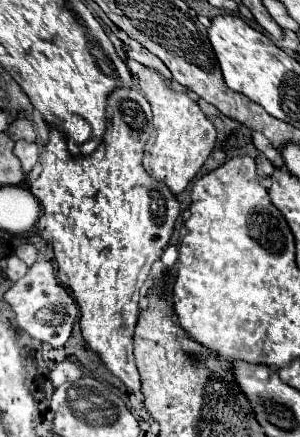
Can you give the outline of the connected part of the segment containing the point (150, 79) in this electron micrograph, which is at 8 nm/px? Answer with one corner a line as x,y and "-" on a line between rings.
143,68
137,72
137,78
141,92
151,104
155,126
151,138
145,144
143,168
153,180
167,184
173,194
179,194
197,176
199,168
211,154
215,146
215,126
209,122
209,118
201,112
197,102
189,94
169,90
159,72

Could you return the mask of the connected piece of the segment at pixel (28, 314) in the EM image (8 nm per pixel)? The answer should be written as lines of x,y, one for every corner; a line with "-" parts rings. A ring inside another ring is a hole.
37,260
29,268
29,272
5,292
5,300
11,304
11,308
17,316
19,328
25,330
29,336
33,336
41,342
47,342
53,348
59,348
69,340
73,322
77,318
77,304
71,298
71,294
65,290
65,286
59,284
51,262

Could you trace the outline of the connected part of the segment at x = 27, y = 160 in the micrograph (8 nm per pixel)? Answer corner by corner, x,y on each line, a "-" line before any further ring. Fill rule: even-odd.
19,140
15,142
15,156
21,160
21,166
23,166
23,172
31,172
33,166
37,164
39,160
39,146
33,142
25,142
25,140

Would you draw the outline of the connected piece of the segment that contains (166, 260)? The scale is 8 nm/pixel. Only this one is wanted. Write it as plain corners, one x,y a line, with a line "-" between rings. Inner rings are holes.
169,246
169,248
161,254
161,262
163,262
163,272
169,272
171,266
177,262
177,246

